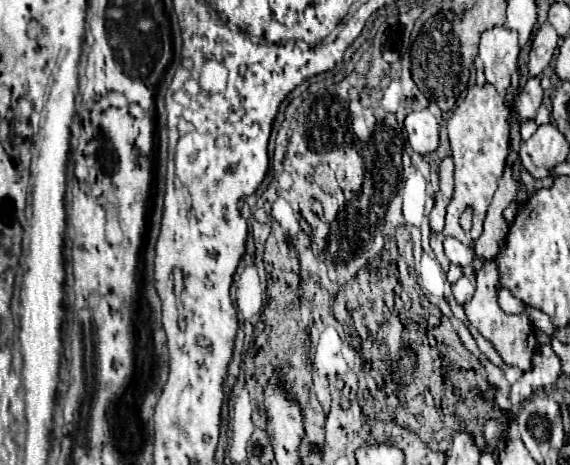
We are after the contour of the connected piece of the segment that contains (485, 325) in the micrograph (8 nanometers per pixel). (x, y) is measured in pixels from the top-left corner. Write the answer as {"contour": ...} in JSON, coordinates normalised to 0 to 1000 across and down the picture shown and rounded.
{"contour":[[[863,559],[863,563],[853,563],[835,589],[835,628],[832,628],[828,645],[814,654],[818,680],[821,680],[825,697],[867,744],[867,753],[877,761],[877,770],[891,787],[905,787],[916,800],[926,800],[926,796],[933,796],[933,770],[944,757],[944,731],[940,731],[937,705],[923,675],[895,680],[874,658],[870,611],[874,611],[874,581],[870,581],[870,563]]]}

